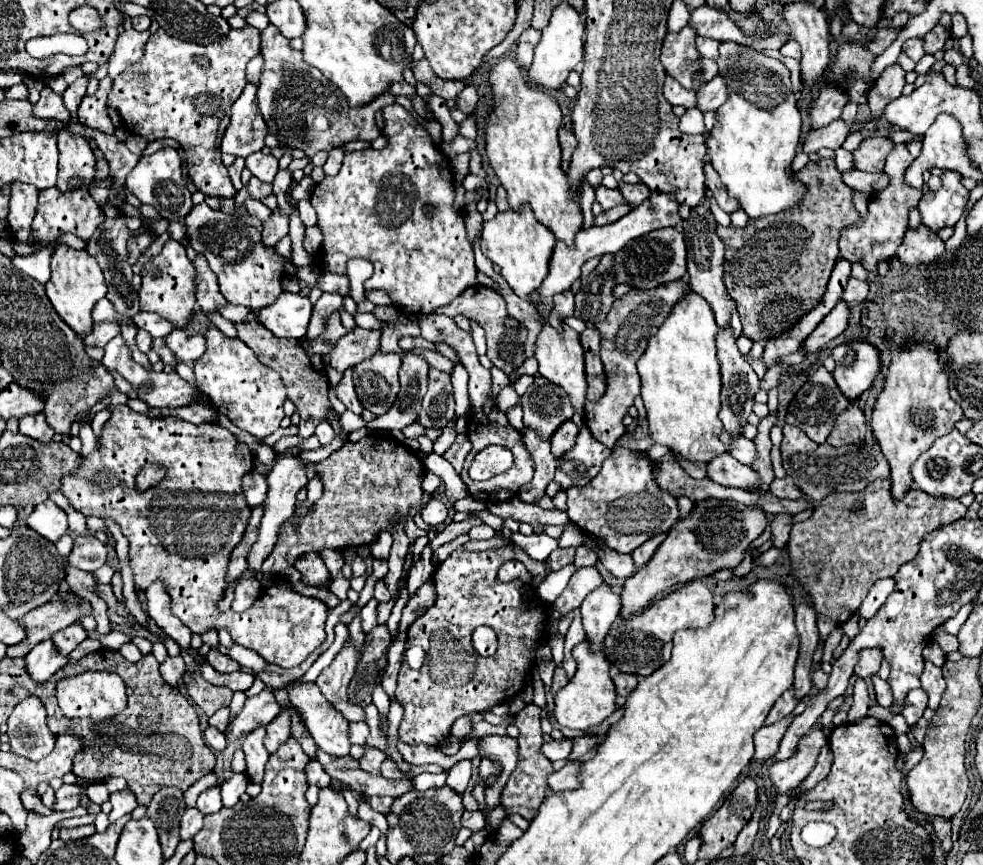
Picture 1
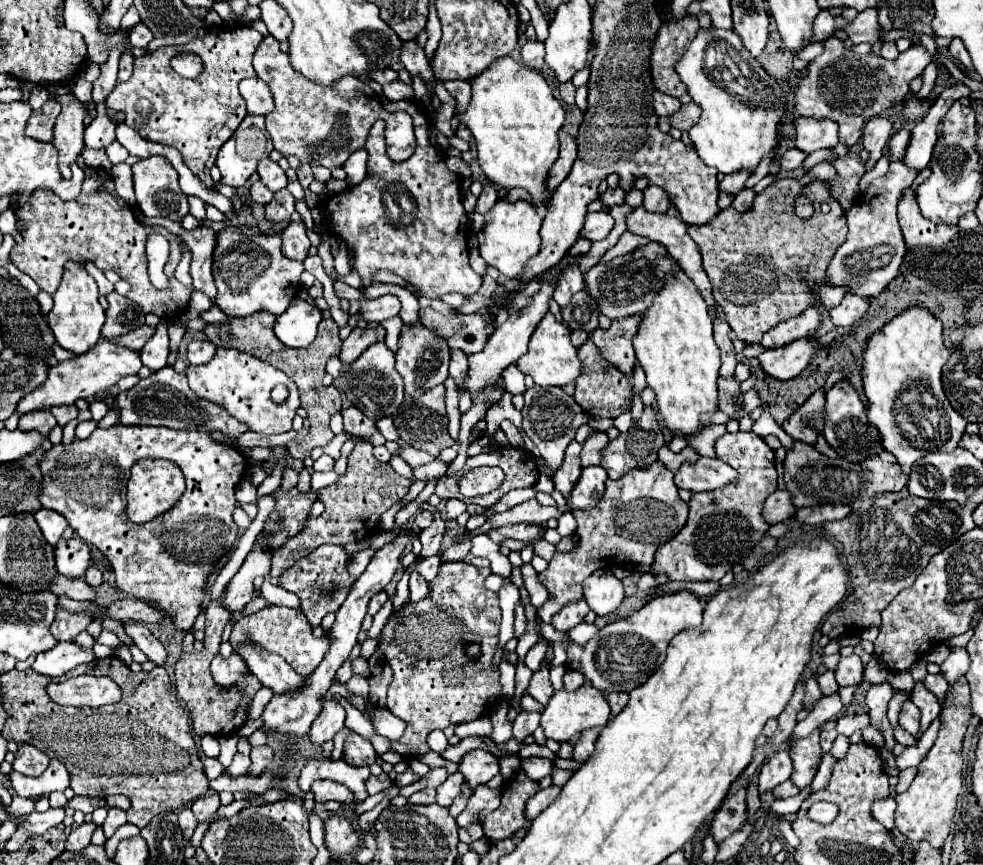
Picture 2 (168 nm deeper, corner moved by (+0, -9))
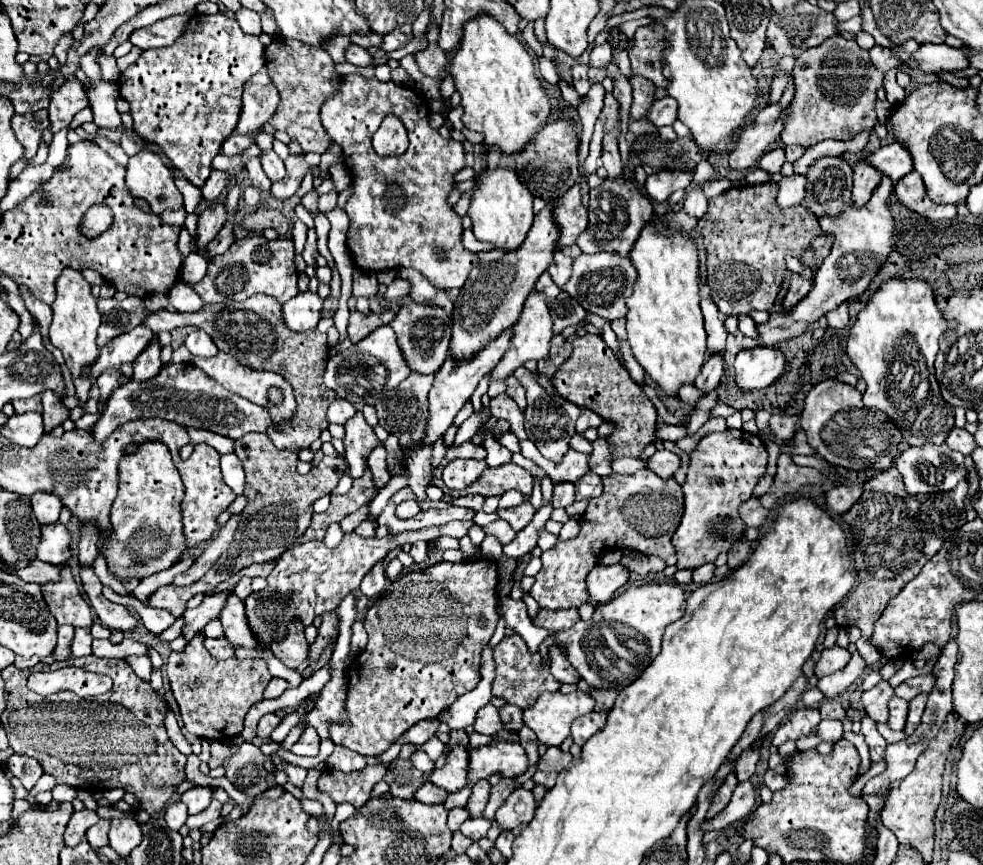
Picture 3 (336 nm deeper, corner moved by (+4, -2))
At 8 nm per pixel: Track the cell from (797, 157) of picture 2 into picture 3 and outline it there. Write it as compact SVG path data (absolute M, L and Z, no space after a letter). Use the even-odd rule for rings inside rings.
M779 147L779 149L773 149L773 151L765 153L759 159L759 169L767 171L767 173L777 173L783 163L785 163L785 151Z

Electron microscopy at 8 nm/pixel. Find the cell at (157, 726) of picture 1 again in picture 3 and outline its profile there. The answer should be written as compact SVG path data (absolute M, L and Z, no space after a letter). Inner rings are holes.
M95 655L77 659L85 663L85 669L99 671L113 679L113 687L109 693L87 699L61 699L57 695L43 697L27 689L27 669L18 669L10 665L1 671L5 681L5 699L7 707L1 715L1 725L7 731L9 747L17 755L33 757L41 763L43 773L49 773L57 779L57 783L71 785L75 789L85 789L89 793L107 791L115 787L123 787L129 793L135 793L149 815L159 813L167 801L173 797L175 785L185 781L185 761L187 757L177 751L177 747L169 741L163 717L165 717L165 701L151 689L149 683L141 681L125 659L99 659Z

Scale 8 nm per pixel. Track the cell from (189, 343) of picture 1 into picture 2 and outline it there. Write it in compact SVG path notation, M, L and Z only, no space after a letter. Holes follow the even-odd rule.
M193 340L187 346L187 362L189 364L207 364L215 354L215 346L211 342Z

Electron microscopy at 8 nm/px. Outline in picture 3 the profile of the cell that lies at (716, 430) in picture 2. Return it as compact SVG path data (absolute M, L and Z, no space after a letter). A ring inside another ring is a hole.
M657 423L655 437L661 439L661 441L679 441L681 437L685 437L685 427L667 425L667 423Z

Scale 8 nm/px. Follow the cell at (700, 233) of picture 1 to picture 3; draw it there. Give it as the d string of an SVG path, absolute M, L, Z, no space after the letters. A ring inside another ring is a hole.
M711 355L705 361L705 367L701 367L701 375L697 375L695 379L695 387L703 393L713 391L719 385L719 379L723 375L723 357L721 355Z

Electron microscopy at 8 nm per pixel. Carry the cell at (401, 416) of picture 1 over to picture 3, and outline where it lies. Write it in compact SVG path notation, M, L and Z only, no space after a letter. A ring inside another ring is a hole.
M411 301L409 305L403 305L399 309L391 327L397 333L397 341L413 371L427 375L427 373L437 373L441 369L441 363L447 359L449 341L451 341L451 317L441 307L419 305Z

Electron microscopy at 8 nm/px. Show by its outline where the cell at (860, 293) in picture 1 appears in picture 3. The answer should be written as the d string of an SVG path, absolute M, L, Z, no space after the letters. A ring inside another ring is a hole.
M841 303L837 309L829 311L829 315L825 315L825 317L827 317L827 323L829 323L829 327L835 327L835 329L841 329L841 327L845 327L850 319L848 303Z

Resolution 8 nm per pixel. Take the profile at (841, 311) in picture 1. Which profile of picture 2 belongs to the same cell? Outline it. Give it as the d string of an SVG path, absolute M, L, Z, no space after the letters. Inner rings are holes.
M803 338L793 342L793 346L777 348L777 350L765 350L759 356L759 362L763 370L779 380L789 380L799 376L811 362L811 358L817 354L817 340L815 338Z

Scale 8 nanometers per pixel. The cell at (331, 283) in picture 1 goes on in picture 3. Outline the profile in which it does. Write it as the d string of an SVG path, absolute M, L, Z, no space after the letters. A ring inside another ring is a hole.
M395 277L391 283L389 283L389 289L385 291L385 301L395 301L399 297L405 297L411 293L411 283L407 279L401 279L401 277Z

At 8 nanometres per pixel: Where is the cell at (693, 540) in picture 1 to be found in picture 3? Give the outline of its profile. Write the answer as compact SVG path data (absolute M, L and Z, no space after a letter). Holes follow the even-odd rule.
M727 429L721 433L709 433L699 441L697 449L691 453L689 473L683 483L687 509L673 535L679 569L697 569L705 563L713 563L719 553L729 553L729 549L741 539L745 525L741 523L737 509L751 497L765 467L767 451L757 435L741 429Z

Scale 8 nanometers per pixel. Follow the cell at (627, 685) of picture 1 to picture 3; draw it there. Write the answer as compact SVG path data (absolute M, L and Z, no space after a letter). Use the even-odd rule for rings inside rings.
M593 689L591 697L595 699L595 711L609 711L615 703L617 691L613 691L613 689Z

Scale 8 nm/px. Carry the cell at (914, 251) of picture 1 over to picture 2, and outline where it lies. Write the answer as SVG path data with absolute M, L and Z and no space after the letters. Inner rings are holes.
M905 190L903 200L899 202L899 226L909 250L939 248L959 232L957 226L941 226L925 220L911 190Z

